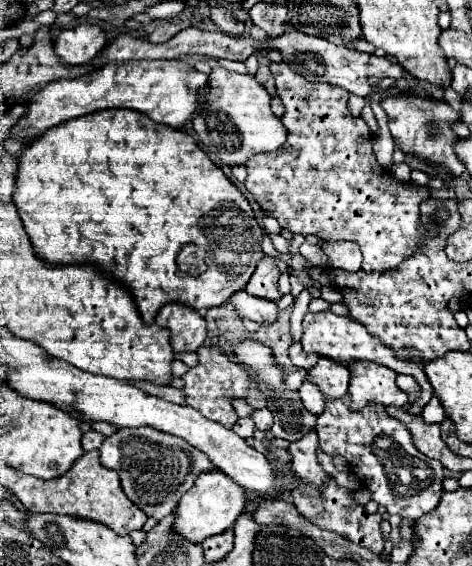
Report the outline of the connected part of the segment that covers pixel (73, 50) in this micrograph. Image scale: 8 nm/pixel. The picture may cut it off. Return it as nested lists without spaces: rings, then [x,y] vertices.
[[[79,23],[75,27],[61,29],[55,39],[55,53],[71,65],[89,63],[97,51],[107,43],[107,35],[99,25]]]

